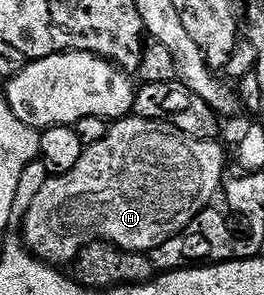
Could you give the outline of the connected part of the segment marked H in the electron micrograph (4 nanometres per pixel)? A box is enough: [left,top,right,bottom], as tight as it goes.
[21,116,227,268]

